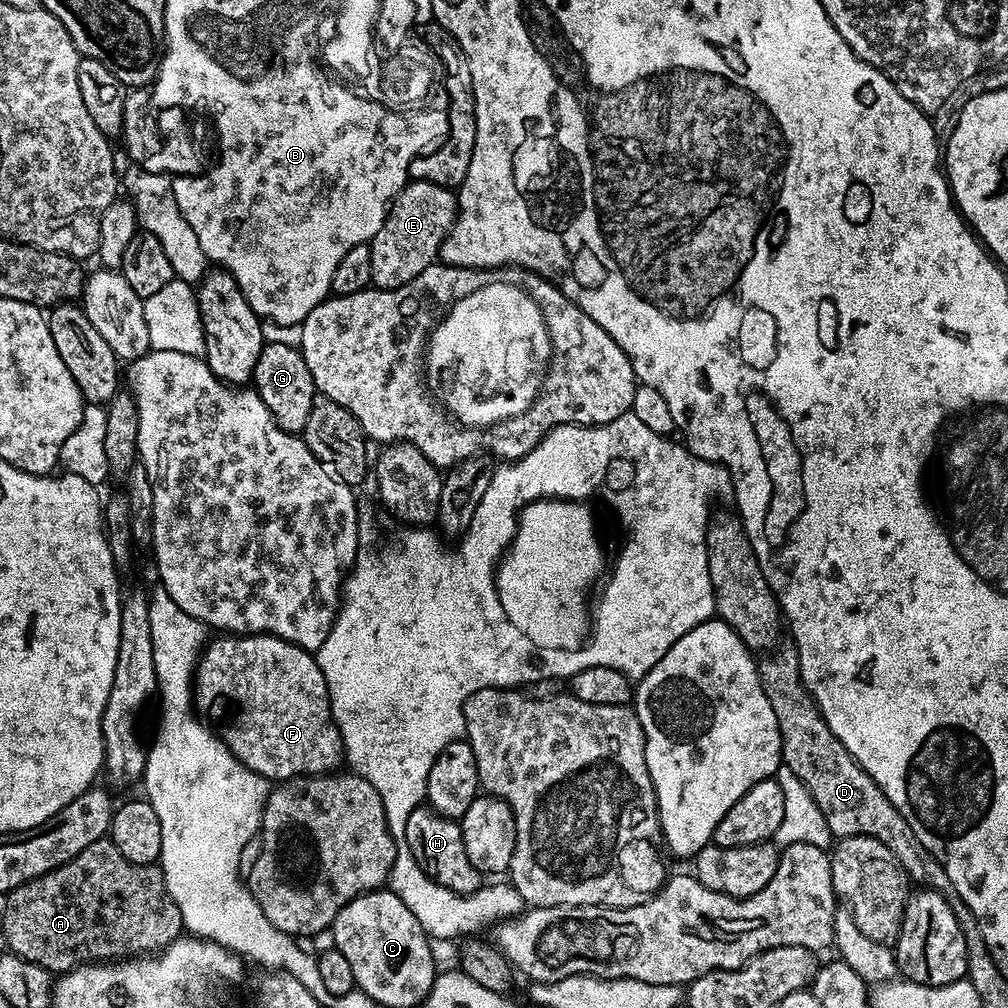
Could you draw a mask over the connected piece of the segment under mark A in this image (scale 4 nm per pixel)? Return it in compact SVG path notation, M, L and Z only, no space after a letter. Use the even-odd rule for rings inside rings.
M108 838L90 842L82 854L18 886L3 900L7 951L53 974L82 964L159 953L186 928L180 908L168 892L163 868L126 862Z

